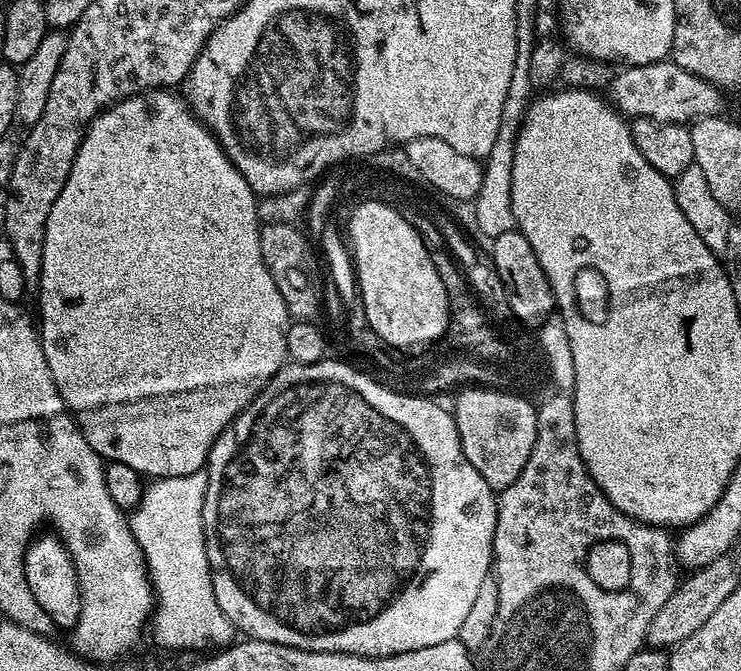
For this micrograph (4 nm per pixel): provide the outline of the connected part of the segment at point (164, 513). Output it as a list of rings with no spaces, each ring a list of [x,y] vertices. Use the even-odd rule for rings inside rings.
[[[205,469],[192,475],[159,477],[144,489],[139,506],[131,511],[129,524],[143,551],[154,595],[150,629],[155,640],[176,650],[210,650],[230,644],[236,629],[214,598],[213,580],[206,554],[202,506],[205,504]]]

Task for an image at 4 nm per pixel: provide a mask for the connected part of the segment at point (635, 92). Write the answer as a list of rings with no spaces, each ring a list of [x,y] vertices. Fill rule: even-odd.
[[[665,58],[653,64],[624,66],[612,79],[610,103],[625,118],[650,118],[667,124],[691,125],[701,116],[719,116],[725,110],[725,93],[710,82],[700,80],[694,74],[682,70]]]

